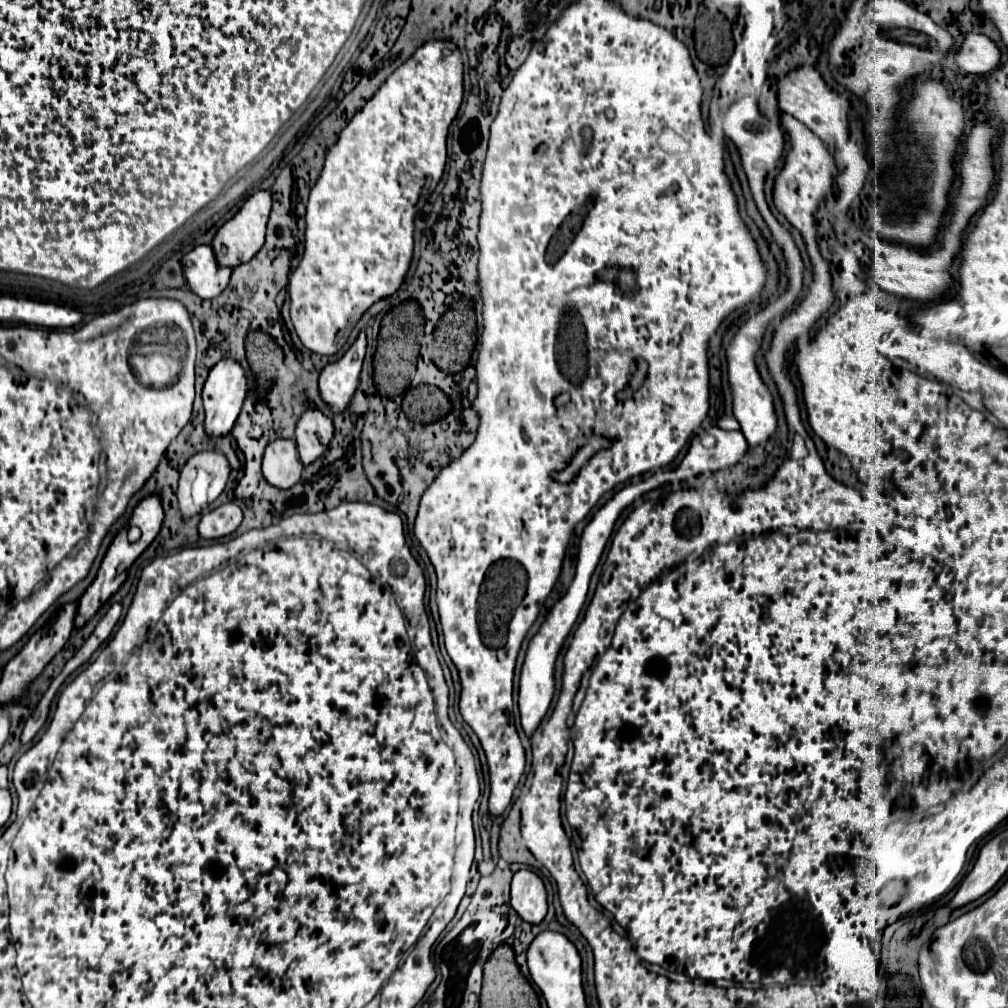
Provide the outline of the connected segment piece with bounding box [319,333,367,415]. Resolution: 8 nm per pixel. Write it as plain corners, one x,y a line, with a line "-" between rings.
359,333
351,349
335,363
329,363
319,377
321,399
337,415
349,409
355,391
359,389
361,365
365,359
365,333

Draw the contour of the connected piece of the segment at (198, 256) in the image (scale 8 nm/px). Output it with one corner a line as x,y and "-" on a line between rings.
199,245
183,257
183,277
189,289
201,299
217,297
229,283
231,269
219,267
209,245

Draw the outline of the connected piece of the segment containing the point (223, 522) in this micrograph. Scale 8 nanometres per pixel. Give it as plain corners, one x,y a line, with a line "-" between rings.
225,503
209,513
205,513
197,525
199,537
203,539
219,539
231,535
241,525
243,513
235,503

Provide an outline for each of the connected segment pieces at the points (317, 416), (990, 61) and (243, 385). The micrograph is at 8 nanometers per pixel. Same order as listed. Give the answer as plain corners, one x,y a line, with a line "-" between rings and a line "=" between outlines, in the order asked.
307,409
299,423
297,423
297,449
299,449
299,459
303,465
311,465
317,461
329,447
333,439
335,427
331,417
323,415
317,409
=
965,33
963,41
955,49
955,63
959,69
965,67
967,73
987,75
999,65
999,61
1001,53
997,45
981,33
=
223,359
211,369
211,373
205,381
205,387
203,387
203,405
205,405
205,413
207,413
205,429
209,435
221,437
231,431
233,423
239,417
239,411
243,407
247,393
249,393
249,379
247,379
247,373
241,363
237,363
235,359

